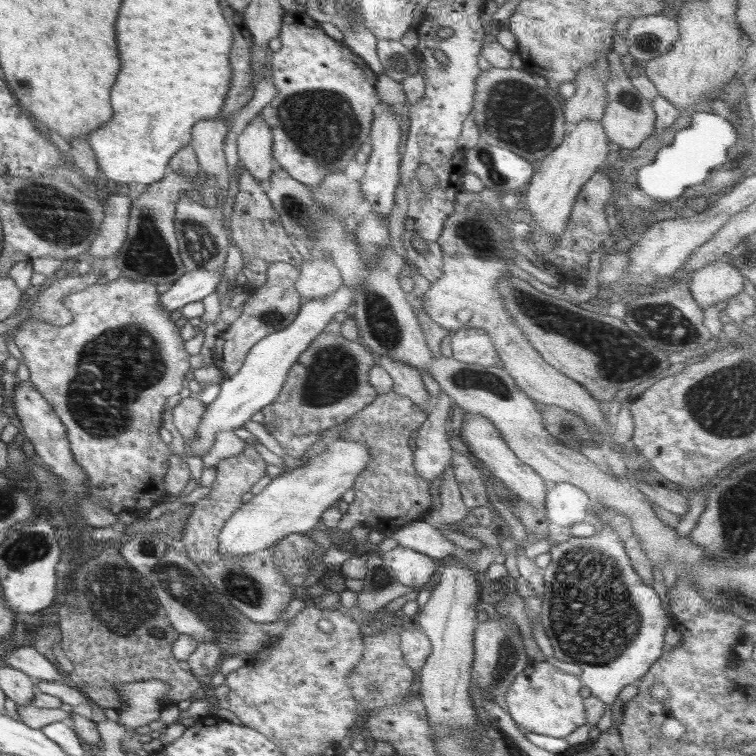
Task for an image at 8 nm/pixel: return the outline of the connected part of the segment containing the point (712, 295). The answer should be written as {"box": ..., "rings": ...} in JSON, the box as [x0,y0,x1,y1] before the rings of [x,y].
{"box":[689,259,745,309],"rings":[[[721,259],[691,274],[689,289],[702,309],[722,307],[733,296],[743,292],[745,282],[738,269]]]}

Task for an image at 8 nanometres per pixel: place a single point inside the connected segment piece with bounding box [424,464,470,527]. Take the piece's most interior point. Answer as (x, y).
(453, 509)

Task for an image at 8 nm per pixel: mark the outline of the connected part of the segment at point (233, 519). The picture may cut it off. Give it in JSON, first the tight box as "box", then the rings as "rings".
{"box":[219,439,369,556],"rings":[[[336,439],[326,451],[308,463],[274,478],[258,495],[244,503],[224,523],[219,534],[219,550],[223,554],[244,556],[264,550],[294,533],[304,533],[320,526],[322,513],[339,500],[368,464],[369,448],[359,442]]]}

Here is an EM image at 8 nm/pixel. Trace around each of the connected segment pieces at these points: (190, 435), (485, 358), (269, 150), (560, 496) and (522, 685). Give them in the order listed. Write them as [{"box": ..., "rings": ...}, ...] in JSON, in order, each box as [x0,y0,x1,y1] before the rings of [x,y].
[{"box":[172,397,207,440],"rings":[[[184,397],[172,411],[172,422],[184,439],[193,440],[197,437],[197,430],[205,413],[207,405],[200,399]]]},{"box":[451,329,501,366],"rings":[[[461,329],[451,334],[453,357],[468,364],[480,366],[499,365],[501,358],[490,342],[490,336],[482,329]]]},{"box":[237,114,279,184],"rings":[[[261,114],[252,118],[238,136],[237,149],[239,166],[249,170],[249,174],[259,183],[266,184],[270,175],[279,167],[273,157],[273,134],[269,124]]]},{"box":[545,483,591,535],"rings":[[[556,483],[545,495],[545,514],[555,535],[563,535],[576,522],[586,520],[591,503],[589,496],[578,486]]]},{"box":[504,661,587,739],"rings":[[[548,661],[531,662],[524,671],[515,676],[504,700],[508,707],[508,715],[522,730],[565,739],[576,728],[587,724],[586,710],[580,695],[582,688],[579,676],[566,674]]]}]

